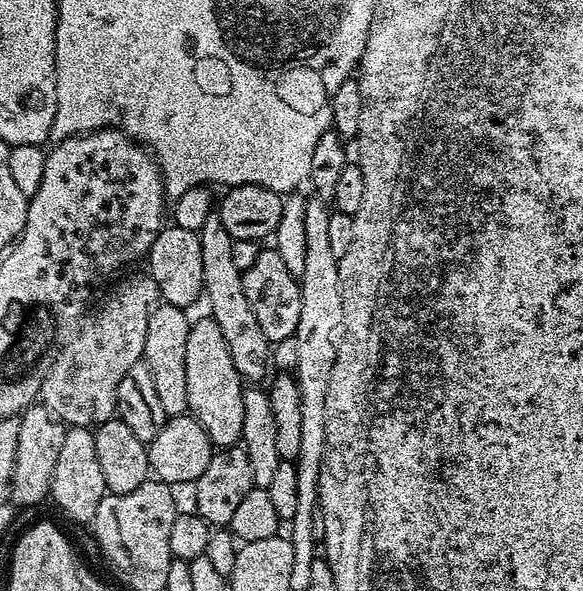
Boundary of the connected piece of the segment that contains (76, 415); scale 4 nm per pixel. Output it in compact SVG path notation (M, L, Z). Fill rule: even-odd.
M147 275L129 277L126 281L118 280L109 298L101 305L101 310L90 316L74 332L73 336L62 346L65 357L57 361L57 369L49 373L49 381L43 382L40 404L45 405L59 420L69 427L96 427L102 425L117 413L117 392L120 380L127 375L145 355L145 340L147 339L147 319L151 319L151 311L161 301L159 287L155 287L155 279Z

